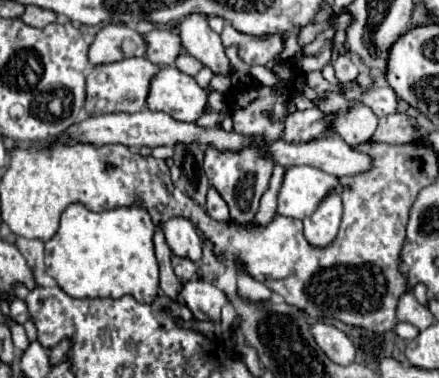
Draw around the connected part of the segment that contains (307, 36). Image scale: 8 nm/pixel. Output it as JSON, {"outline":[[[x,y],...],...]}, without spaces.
{"outline":[[[318,18],[318,26],[306,26],[306,30],[302,30],[302,34],[298,36],[298,44],[310,44],[318,32],[322,32],[322,18]]]}

